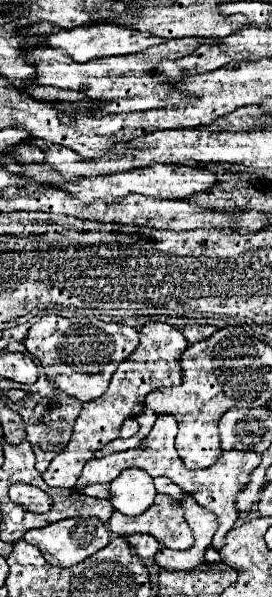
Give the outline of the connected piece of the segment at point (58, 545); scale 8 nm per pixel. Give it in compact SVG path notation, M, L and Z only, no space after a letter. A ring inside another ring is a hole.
M73 517L69 520L59 520L55 524L49 524L45 528L37 528L37 530L29 530L23 536L25 542L37 546L43 554L43 558L57 568L69 568L79 564L81 560L89 558L91 554L95 554L97 550L101 550L103 546L109 544L109 530L104 523L99 522L97 517L83 518Z

